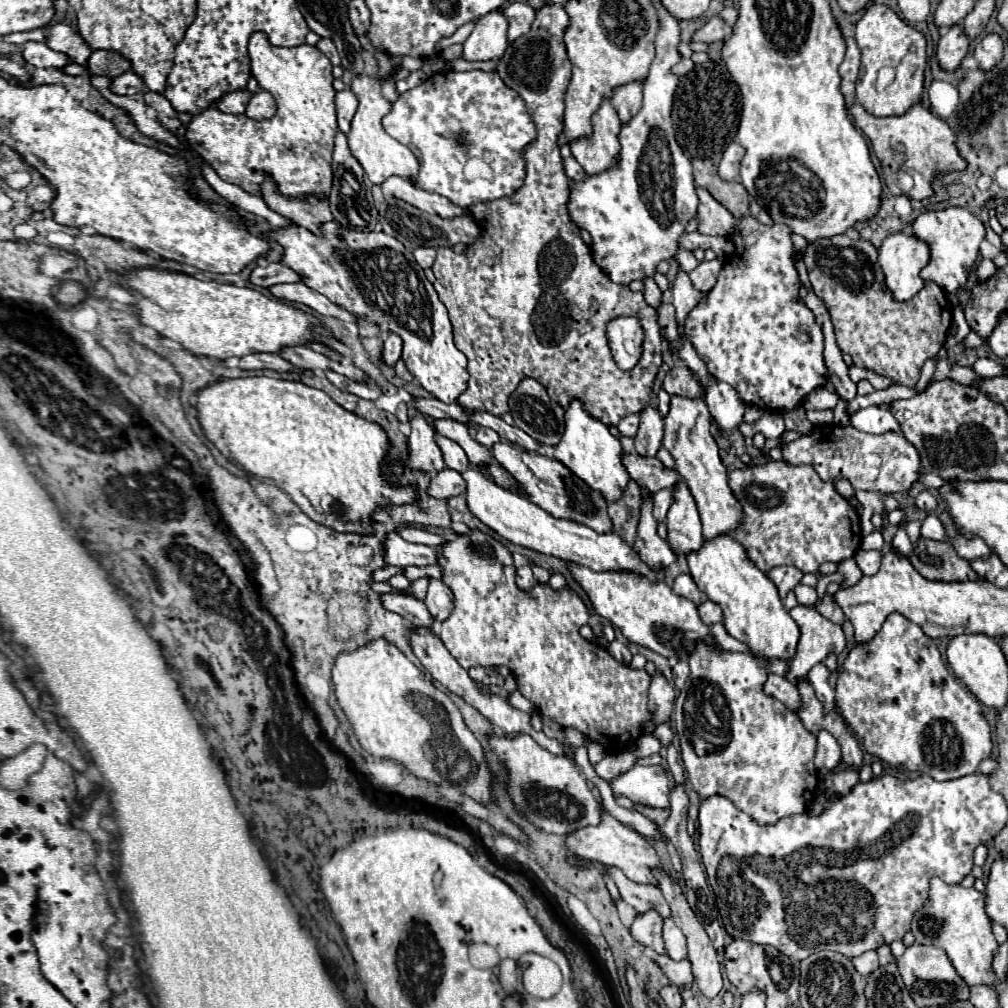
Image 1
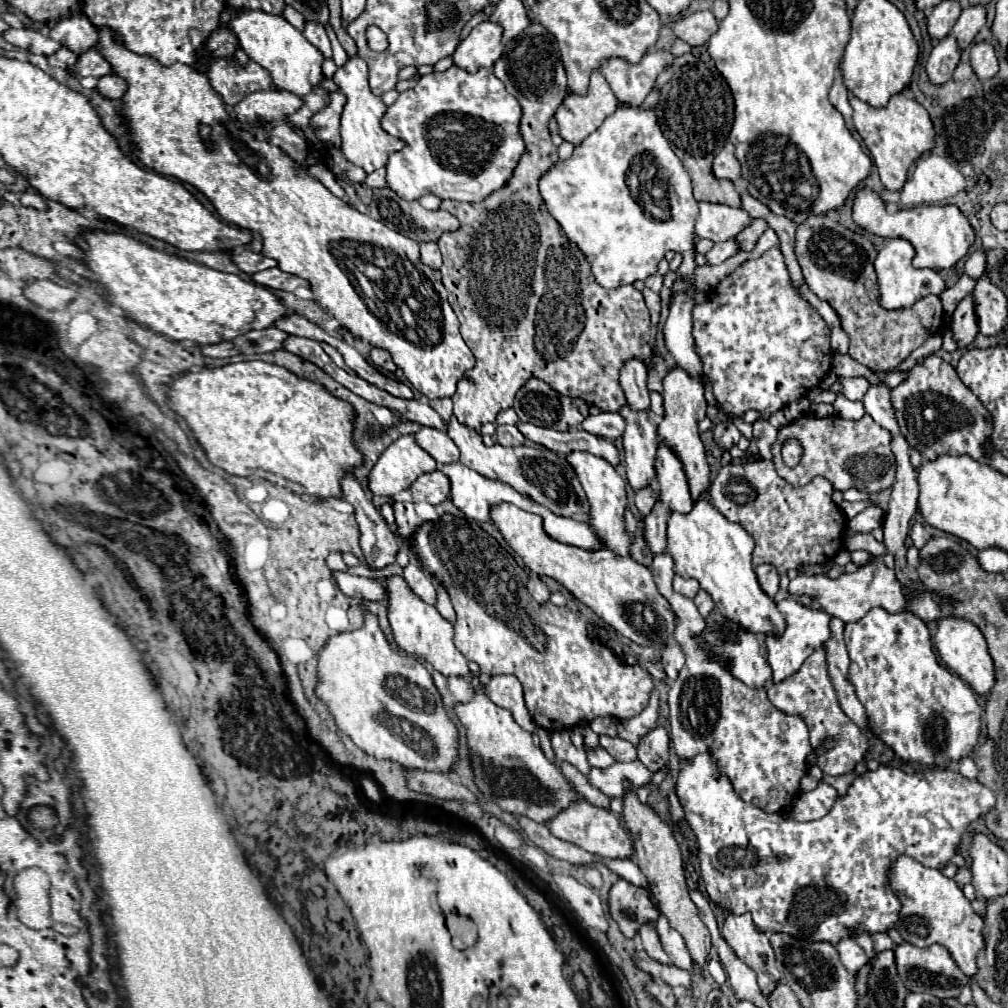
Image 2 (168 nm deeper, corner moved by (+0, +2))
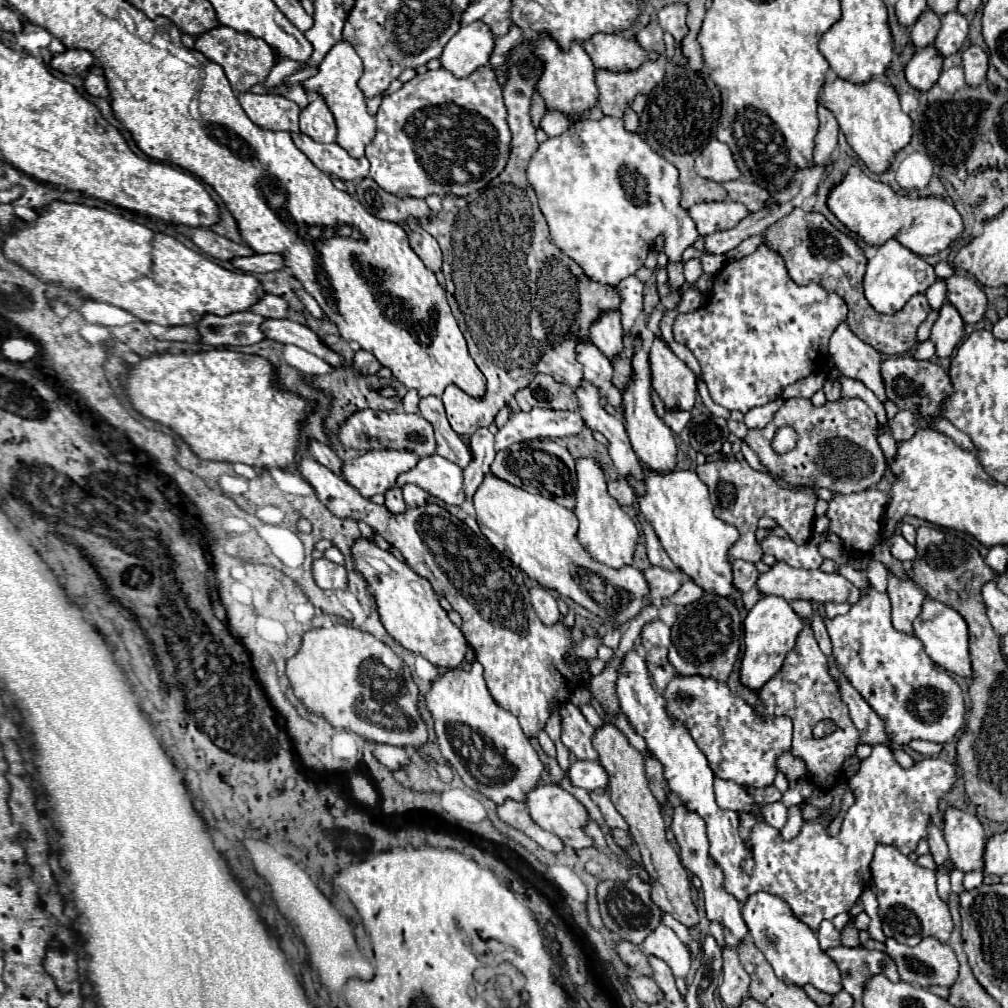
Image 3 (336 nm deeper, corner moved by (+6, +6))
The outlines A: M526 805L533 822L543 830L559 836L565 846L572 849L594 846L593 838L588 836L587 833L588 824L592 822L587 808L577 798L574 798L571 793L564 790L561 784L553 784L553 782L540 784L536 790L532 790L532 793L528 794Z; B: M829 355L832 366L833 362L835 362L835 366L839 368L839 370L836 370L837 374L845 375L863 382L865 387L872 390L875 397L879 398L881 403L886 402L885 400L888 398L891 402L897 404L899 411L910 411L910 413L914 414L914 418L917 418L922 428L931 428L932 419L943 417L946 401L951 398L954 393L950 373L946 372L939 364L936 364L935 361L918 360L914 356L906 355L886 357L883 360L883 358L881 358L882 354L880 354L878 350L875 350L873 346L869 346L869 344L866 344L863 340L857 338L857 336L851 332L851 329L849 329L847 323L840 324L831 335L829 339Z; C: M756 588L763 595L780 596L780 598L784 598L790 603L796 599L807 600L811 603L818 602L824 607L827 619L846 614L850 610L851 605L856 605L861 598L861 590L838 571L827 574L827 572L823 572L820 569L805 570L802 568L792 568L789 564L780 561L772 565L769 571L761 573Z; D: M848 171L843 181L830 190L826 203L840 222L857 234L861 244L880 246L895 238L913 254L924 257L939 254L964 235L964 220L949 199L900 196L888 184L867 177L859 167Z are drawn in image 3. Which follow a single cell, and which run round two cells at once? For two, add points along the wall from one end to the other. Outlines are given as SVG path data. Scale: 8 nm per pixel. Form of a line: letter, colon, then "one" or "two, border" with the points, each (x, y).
A: one
B: two, border (883, 360), (880, 364), (880, 373), (887, 397)
C: two, border (821, 604), (832, 601), (836, 603), (847, 602), (850, 605)
D: one

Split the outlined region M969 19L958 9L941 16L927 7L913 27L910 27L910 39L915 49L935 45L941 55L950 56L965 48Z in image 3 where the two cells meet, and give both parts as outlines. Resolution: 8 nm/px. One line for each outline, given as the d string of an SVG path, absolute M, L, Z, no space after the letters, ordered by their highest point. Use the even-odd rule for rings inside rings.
M926 8L919 15L919 19L910 27L910 39L915 49L925 48L934 45L937 34L941 29L941 15L933 12L931 8Z
M958 9L944 14L941 18L941 29L934 45L944 57L955 54L965 48L969 29L969 16L961 14Z

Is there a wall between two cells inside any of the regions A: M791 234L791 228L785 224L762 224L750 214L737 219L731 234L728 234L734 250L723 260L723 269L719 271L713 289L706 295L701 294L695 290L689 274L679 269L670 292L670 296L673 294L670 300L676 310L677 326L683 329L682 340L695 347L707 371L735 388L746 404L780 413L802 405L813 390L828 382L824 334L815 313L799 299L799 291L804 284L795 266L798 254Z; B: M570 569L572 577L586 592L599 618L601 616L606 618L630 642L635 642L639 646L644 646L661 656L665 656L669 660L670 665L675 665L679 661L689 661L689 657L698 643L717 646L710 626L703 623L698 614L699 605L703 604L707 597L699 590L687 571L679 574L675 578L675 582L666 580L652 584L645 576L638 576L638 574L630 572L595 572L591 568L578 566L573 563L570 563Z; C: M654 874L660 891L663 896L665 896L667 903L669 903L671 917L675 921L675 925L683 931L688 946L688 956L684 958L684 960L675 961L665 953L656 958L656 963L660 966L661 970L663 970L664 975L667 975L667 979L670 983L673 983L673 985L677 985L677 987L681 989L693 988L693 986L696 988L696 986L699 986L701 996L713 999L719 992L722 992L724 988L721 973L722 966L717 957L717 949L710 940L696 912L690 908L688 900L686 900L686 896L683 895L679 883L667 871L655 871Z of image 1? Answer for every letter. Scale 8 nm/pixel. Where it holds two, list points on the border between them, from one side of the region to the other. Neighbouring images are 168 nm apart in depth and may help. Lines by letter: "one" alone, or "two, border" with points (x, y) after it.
A: two, border (706, 295), (686, 316), (684, 321), (684, 329), (690, 341)
B: two, border (671, 582), (671, 589), (676, 594), (687, 597), (697, 607)
C: two, border (688, 958), (691, 964), (694, 985)

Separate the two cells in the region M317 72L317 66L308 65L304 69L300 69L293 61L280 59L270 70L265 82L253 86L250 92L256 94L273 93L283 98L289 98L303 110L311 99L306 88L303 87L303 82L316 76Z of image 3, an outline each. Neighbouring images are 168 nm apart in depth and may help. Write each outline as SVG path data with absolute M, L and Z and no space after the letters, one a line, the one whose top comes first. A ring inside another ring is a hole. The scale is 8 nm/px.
M280 59L276 61L273 68L270 70L267 79L262 84L267 88L274 88L274 86L279 86L279 84L283 83L283 80L297 72L299 69L298 65L296 65L293 61L288 61L286 59Z
M307 66L304 69L298 69L297 72L290 74L282 84L274 86L274 88L267 88L263 84L257 84L253 86L250 92L256 94L269 94L282 96L283 98L289 98L293 102L297 103L299 108L303 110L310 102L310 96L308 95L306 88L303 87L303 82L313 76L316 76L318 72L317 66Z

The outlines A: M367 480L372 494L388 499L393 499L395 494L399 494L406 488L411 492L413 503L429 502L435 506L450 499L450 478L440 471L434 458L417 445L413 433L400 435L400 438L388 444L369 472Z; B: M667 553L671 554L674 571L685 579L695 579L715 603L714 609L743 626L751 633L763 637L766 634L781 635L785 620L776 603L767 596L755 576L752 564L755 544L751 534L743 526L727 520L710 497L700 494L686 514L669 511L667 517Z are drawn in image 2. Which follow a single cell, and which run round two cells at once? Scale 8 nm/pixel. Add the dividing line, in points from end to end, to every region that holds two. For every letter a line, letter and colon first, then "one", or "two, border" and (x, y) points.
A: two, border (438, 469), (423, 473), (409, 488)
B: one

